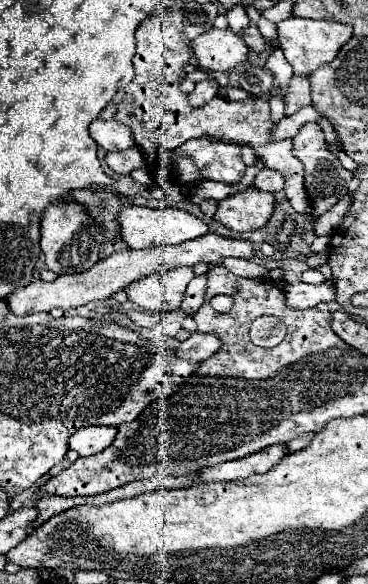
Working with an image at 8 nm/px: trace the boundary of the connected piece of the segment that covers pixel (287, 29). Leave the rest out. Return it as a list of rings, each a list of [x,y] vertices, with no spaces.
[[[290,16],[282,22],[278,22],[278,42],[282,44],[286,60],[294,68],[294,76],[310,76],[316,68],[320,68],[326,62],[332,62],[342,44],[346,44],[352,36],[350,26],[332,22],[332,20],[308,20]]]

